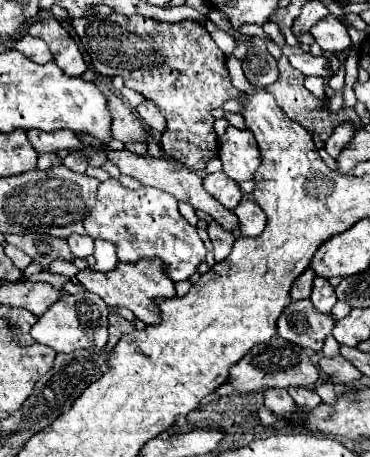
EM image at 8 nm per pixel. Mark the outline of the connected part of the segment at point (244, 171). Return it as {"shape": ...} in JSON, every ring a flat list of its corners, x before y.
{"shape":[[228,126,226,134,220,138,218,156,224,164,224,172,236,182,252,180,256,168,260,166,260,150,256,140,248,130,234,126]]}

